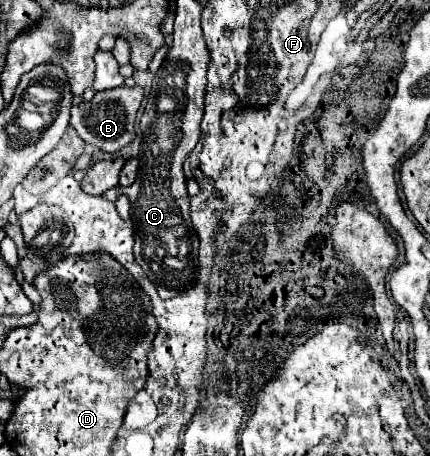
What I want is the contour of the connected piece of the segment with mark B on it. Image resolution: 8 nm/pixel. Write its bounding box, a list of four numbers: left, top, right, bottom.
[71,87,143,153]

